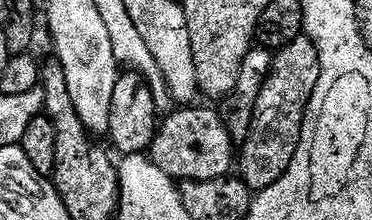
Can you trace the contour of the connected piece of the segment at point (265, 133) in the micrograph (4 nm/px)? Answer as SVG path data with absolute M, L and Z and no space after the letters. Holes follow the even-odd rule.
M301 33L290 45L275 52L266 85L258 93L250 133L238 151L238 175L253 193L266 189L290 169L300 144L304 114L318 85L320 58L314 41ZM240 167L240 171L239 171Z

